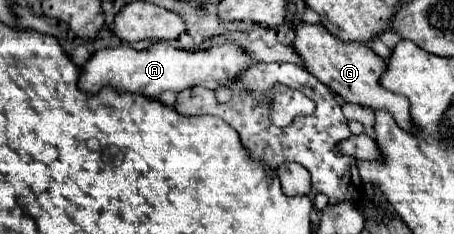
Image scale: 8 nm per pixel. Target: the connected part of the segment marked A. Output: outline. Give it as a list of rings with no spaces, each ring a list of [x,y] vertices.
[[[164,42],[152,44],[148,50],[134,50],[130,46],[116,46],[116,48],[104,48],[92,54],[92,58],[82,66],[82,78],[80,88],[94,92],[102,86],[114,86],[122,92],[140,92],[150,98],[158,98],[162,92],[182,92],[186,88],[202,86],[202,88],[218,88],[218,86],[234,86],[238,82],[238,76],[244,74],[248,66],[260,64],[254,60],[242,46],[238,44],[222,44],[212,46],[202,52],[186,52],[172,48]]]

